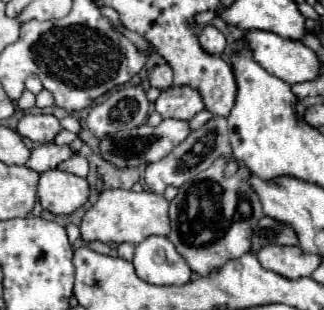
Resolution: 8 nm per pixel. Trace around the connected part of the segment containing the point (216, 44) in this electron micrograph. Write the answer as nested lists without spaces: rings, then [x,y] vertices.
[[[211,24],[203,28],[203,32],[199,34],[199,42],[201,42],[203,50],[209,54],[221,54],[225,48],[225,36]]]

